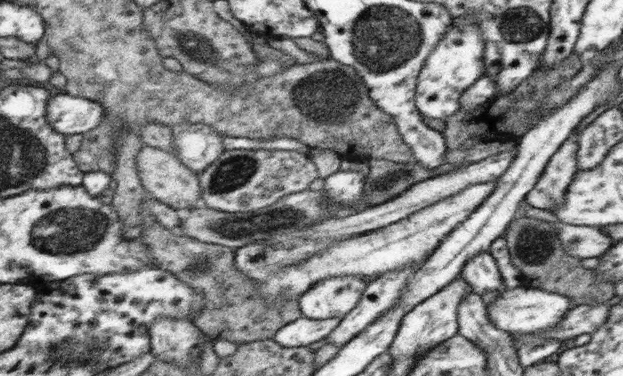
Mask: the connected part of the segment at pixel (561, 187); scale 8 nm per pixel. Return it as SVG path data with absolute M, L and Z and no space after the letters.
M572 131L558 151L550 158L535 187L527 194L525 202L534 208L550 210L560 208L574 175L578 172L576 150L578 135Z

